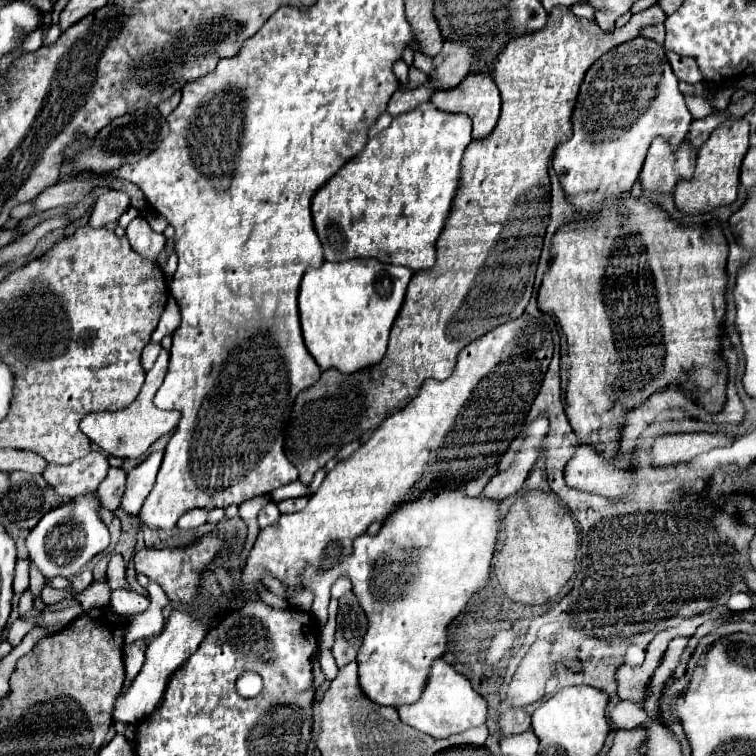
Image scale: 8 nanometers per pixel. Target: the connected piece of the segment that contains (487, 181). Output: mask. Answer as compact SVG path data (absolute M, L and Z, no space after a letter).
M656 4L644 12L634 14L626 26L616 28L612 34L608 34L600 30L592 20L576 18L570 8L558 6L550 12L548 22L542 30L508 42L502 54L494 60L492 78L502 96L500 120L490 136L482 140L472 140L464 152L460 186L444 230L438 236L436 264L412 276L402 310L394 320L384 360L352 376L346 376L338 370L322 372L320 380L312 388L300 392L294 402L292 426L286 436L284 450L288 460L300 470L298 480L304 486L312 482L316 470L320 470L330 458L334 458L344 444L376 430L382 420L386 420L390 414L404 408L412 398L416 398L424 380L446 380L452 374L462 348L466 348L476 338L488 334L496 326L516 320L524 314L532 294L536 266L540 260L550 218L548 168L556 146L572 136L570 116L572 104L576 102L576 90L580 88L580 78L584 78L584 70L588 70L590 64L596 62L596 58L600 58L604 52L636 38L640 34L640 28L664 20L666 14Z

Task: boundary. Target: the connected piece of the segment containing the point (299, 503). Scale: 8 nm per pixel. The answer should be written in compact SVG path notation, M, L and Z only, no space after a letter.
M288 498L288 500L282 500L282 502L278 502L278 508L282 510L282 512L298 512L298 510L302 510L306 506L306 498Z

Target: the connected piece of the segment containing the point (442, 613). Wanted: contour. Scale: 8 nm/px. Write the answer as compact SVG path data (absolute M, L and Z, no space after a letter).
M438 490L436 494L434 492L422 492L420 496L416 498L410 498L406 502L402 502L382 524L382 528L378 530L378 534L370 536L370 534L362 534L360 538L356 538L354 542L354 552L352 556L348 556L340 566L332 568L332 570L326 570L326 572L318 572L314 568L306 568L304 570L304 588L310 588L314 592L314 604L312 604L312 614L318 618L318 624L320 626L325 625L328 620L328 605L331 599L331 586L334 584L334 580L340 576L340 574L348 574L350 580L352 580L352 590L354 594L358 596L358 602L360 606L364 608L366 612L366 618L368 618L368 632L362 640L362 646L358 650L358 656L356 656L356 662L358 662L358 682L360 682L360 690L376 704L380 706L402 706L402 704L412 704L420 698L426 682L428 682L428 674L430 674L430 666L434 664L434 660L442 658L444 656L444 642L448 642L448 626L454 618L458 618L462 614L462 610L468 606L468 602L472 600L472 596L480 590L486 588L488 584L488 578L490 578L490 562L492 562L492 556L494 556L494 550L496 550L496 542L498 542L498 530L500 530L500 516L498 516L498 506L500 502L496 500L490 500L490 498L482 498L482 496L466 496L464 490Z

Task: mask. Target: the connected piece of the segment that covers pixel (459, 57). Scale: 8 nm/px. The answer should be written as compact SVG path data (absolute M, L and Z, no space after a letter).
M444 42L440 54L434 58L434 72L428 80L438 86L438 90L448 90L458 86L470 72L470 62L474 60L474 48L460 42Z

